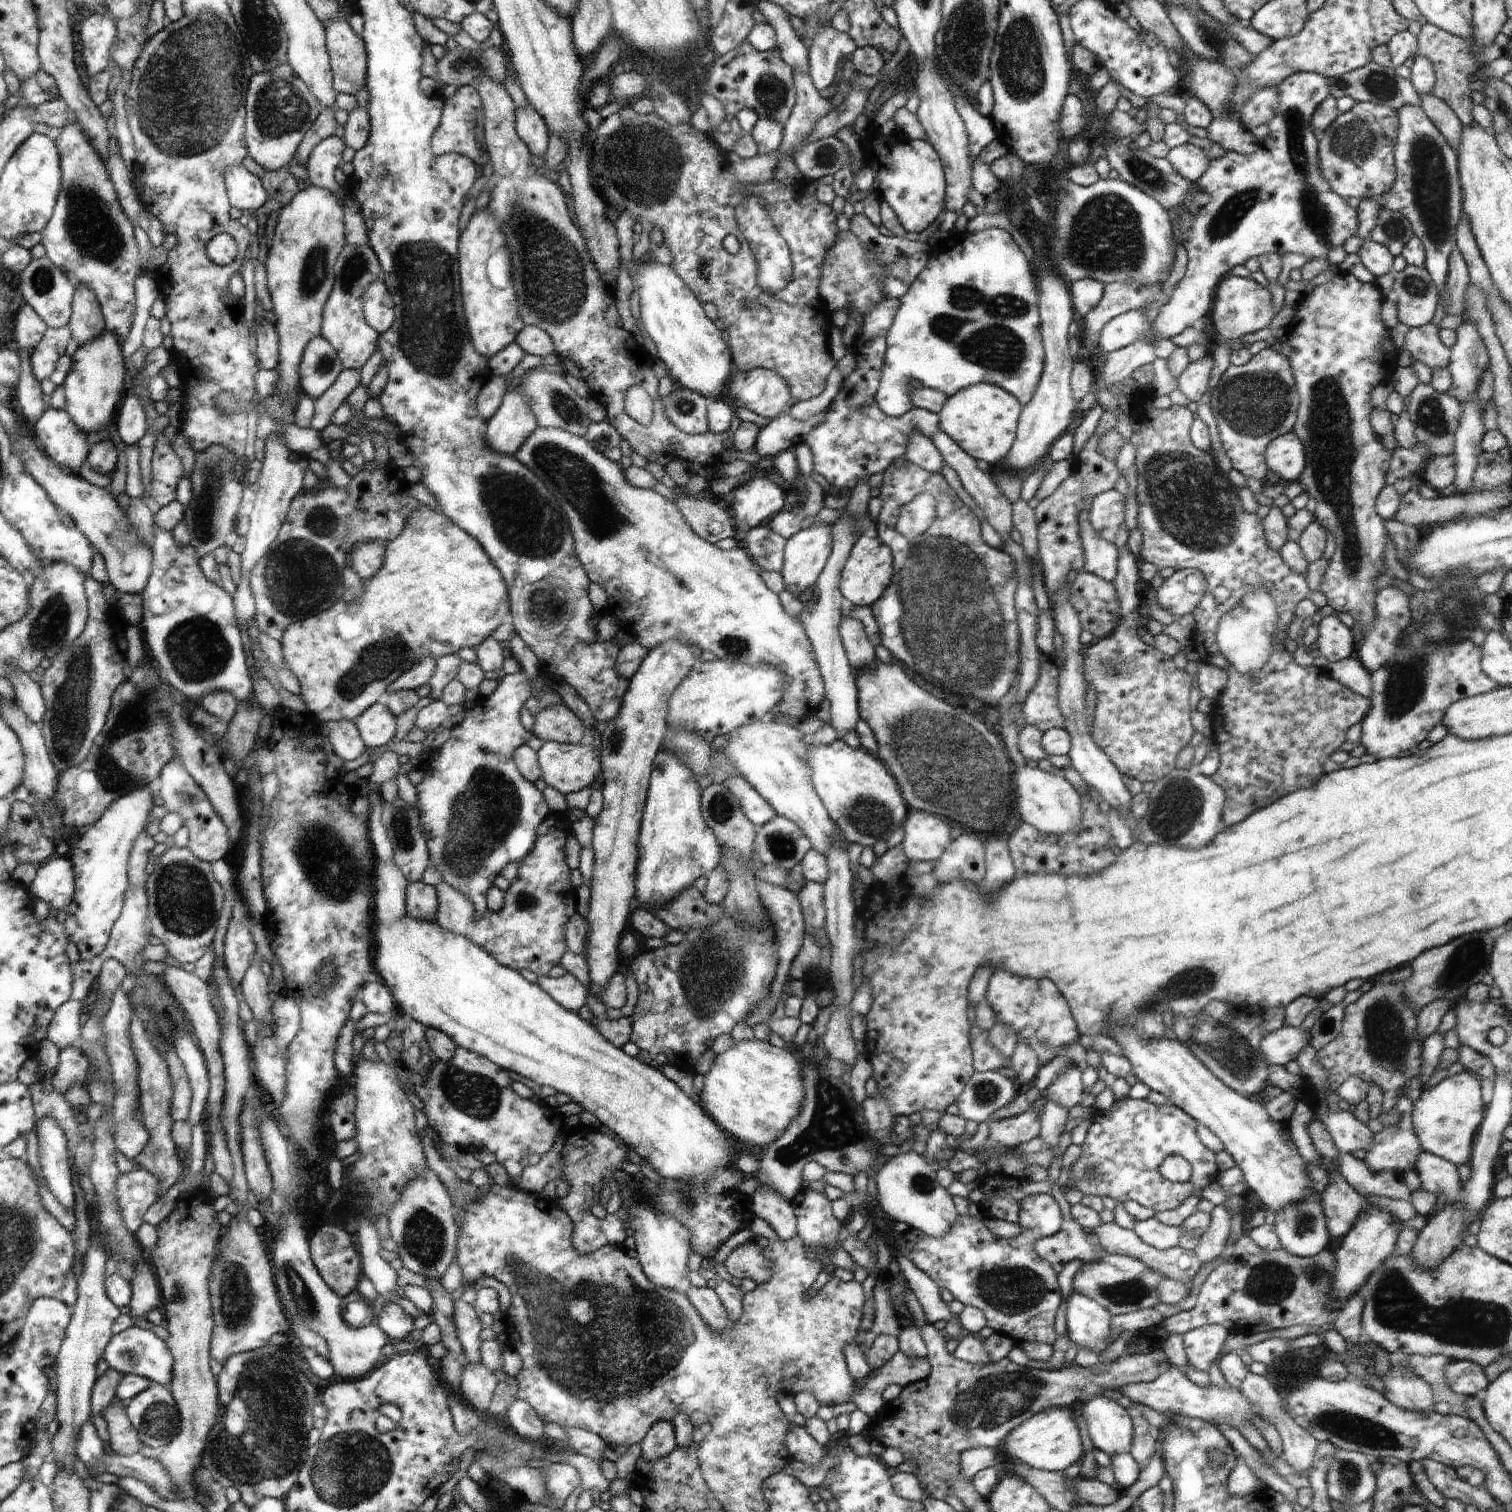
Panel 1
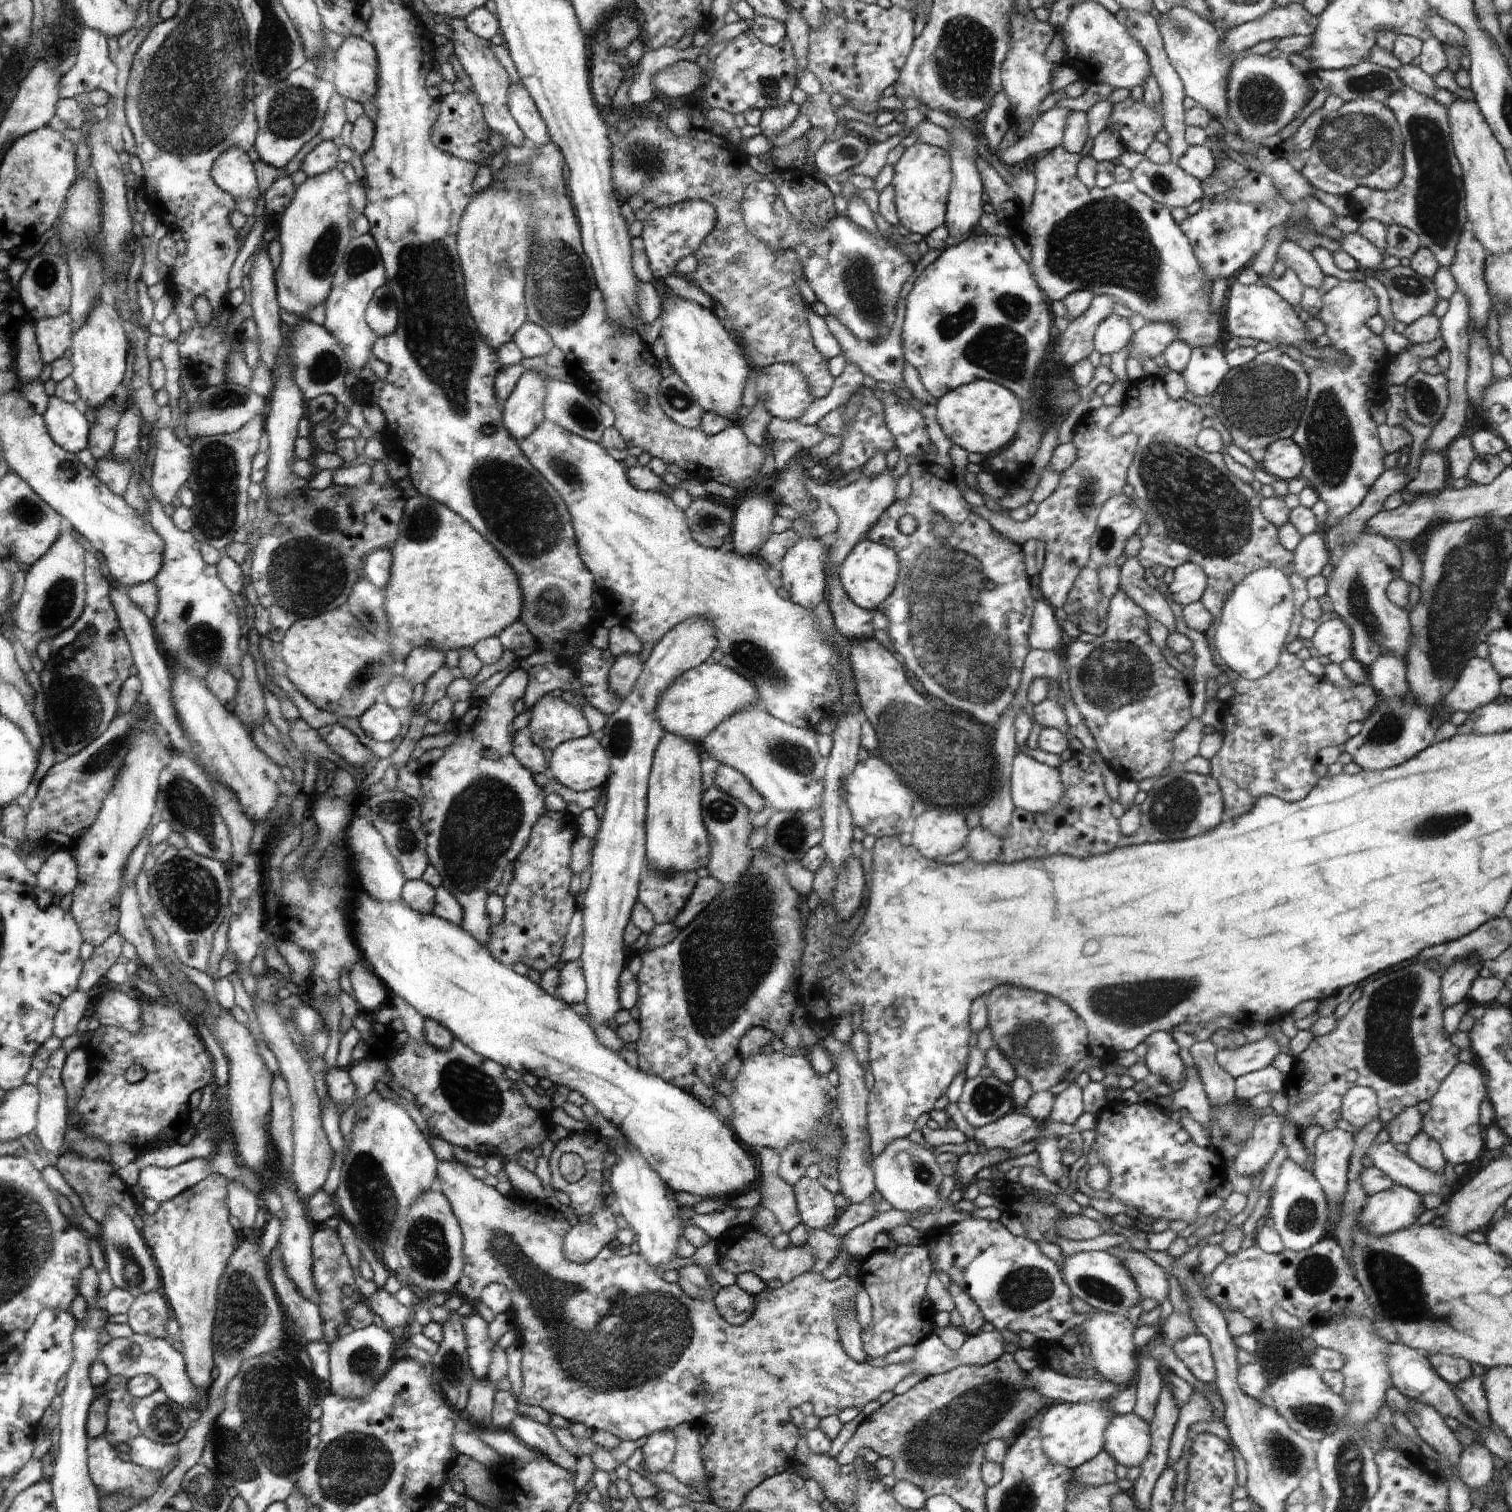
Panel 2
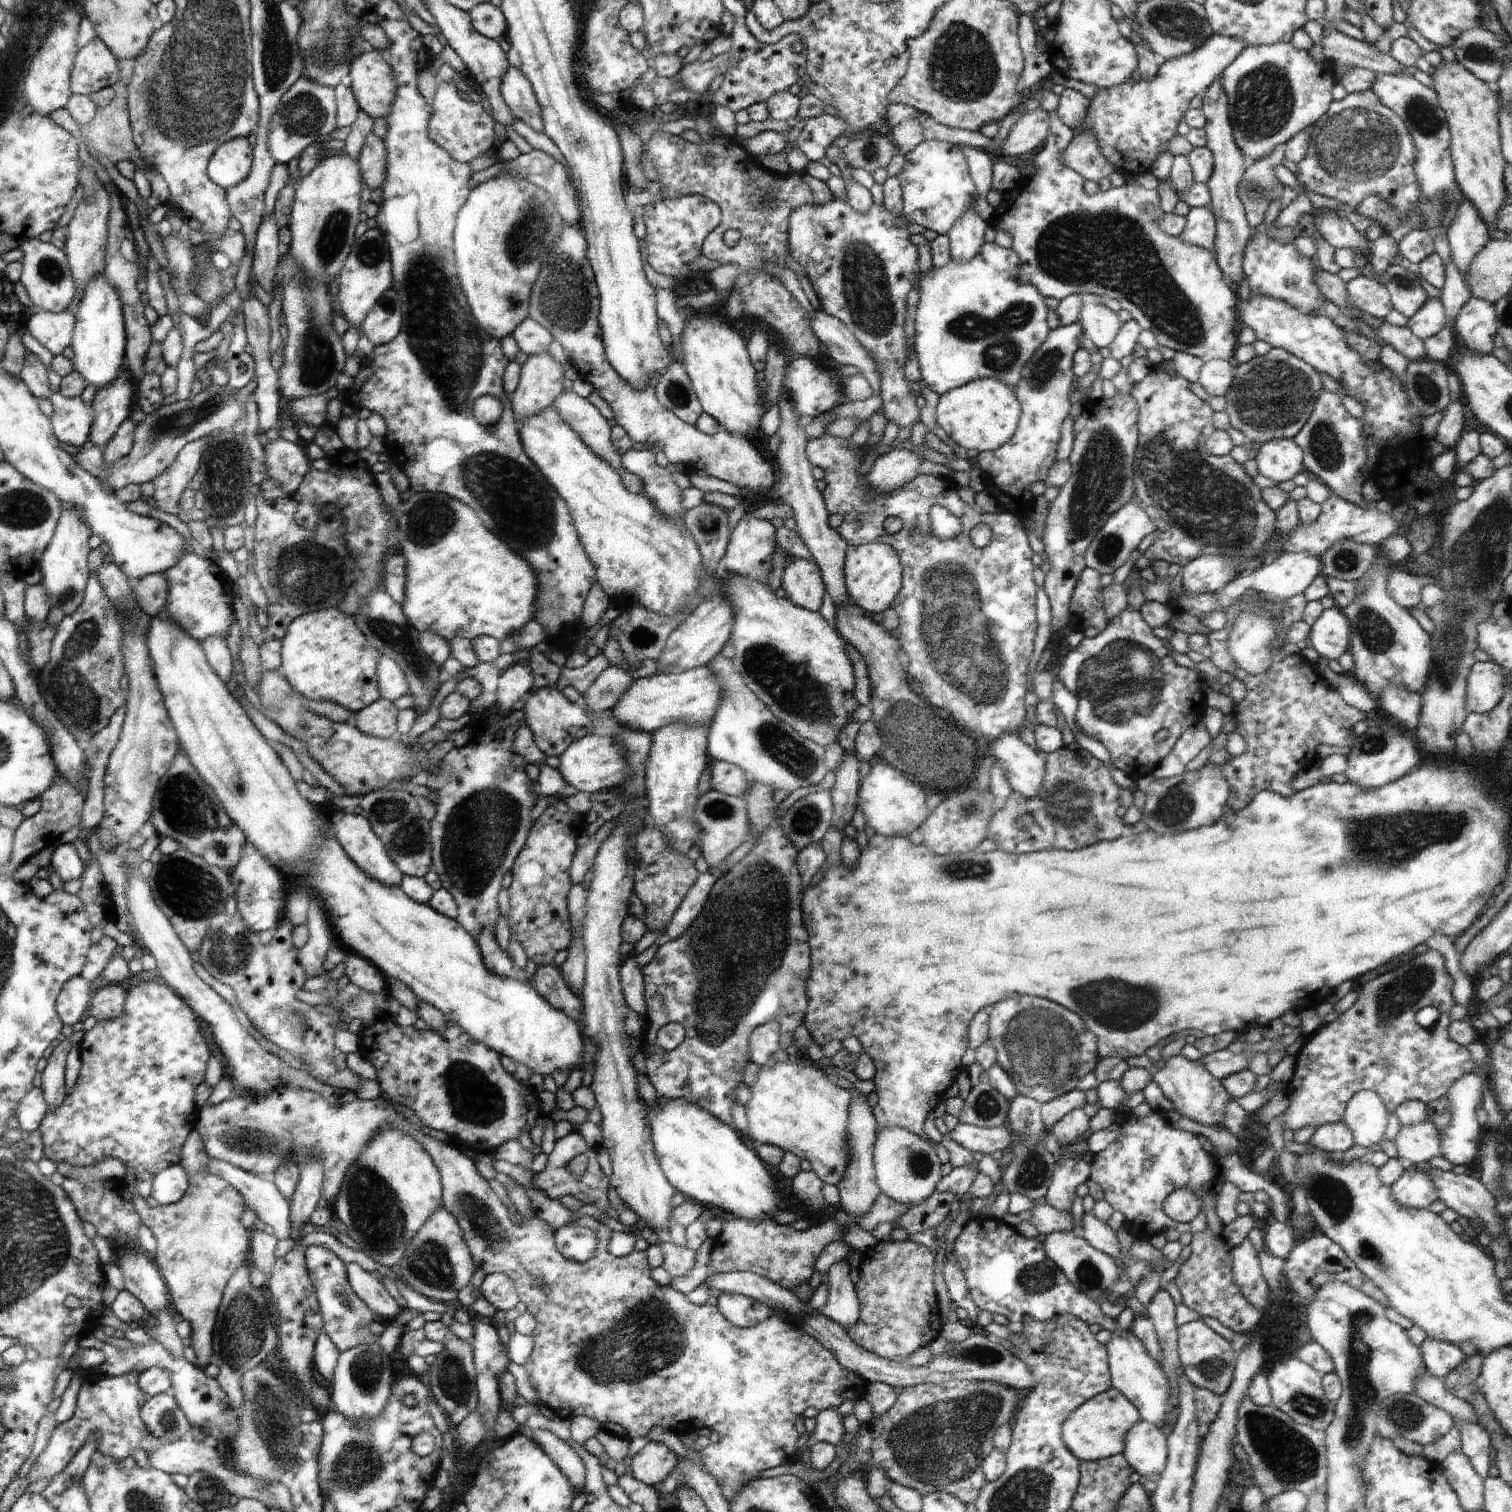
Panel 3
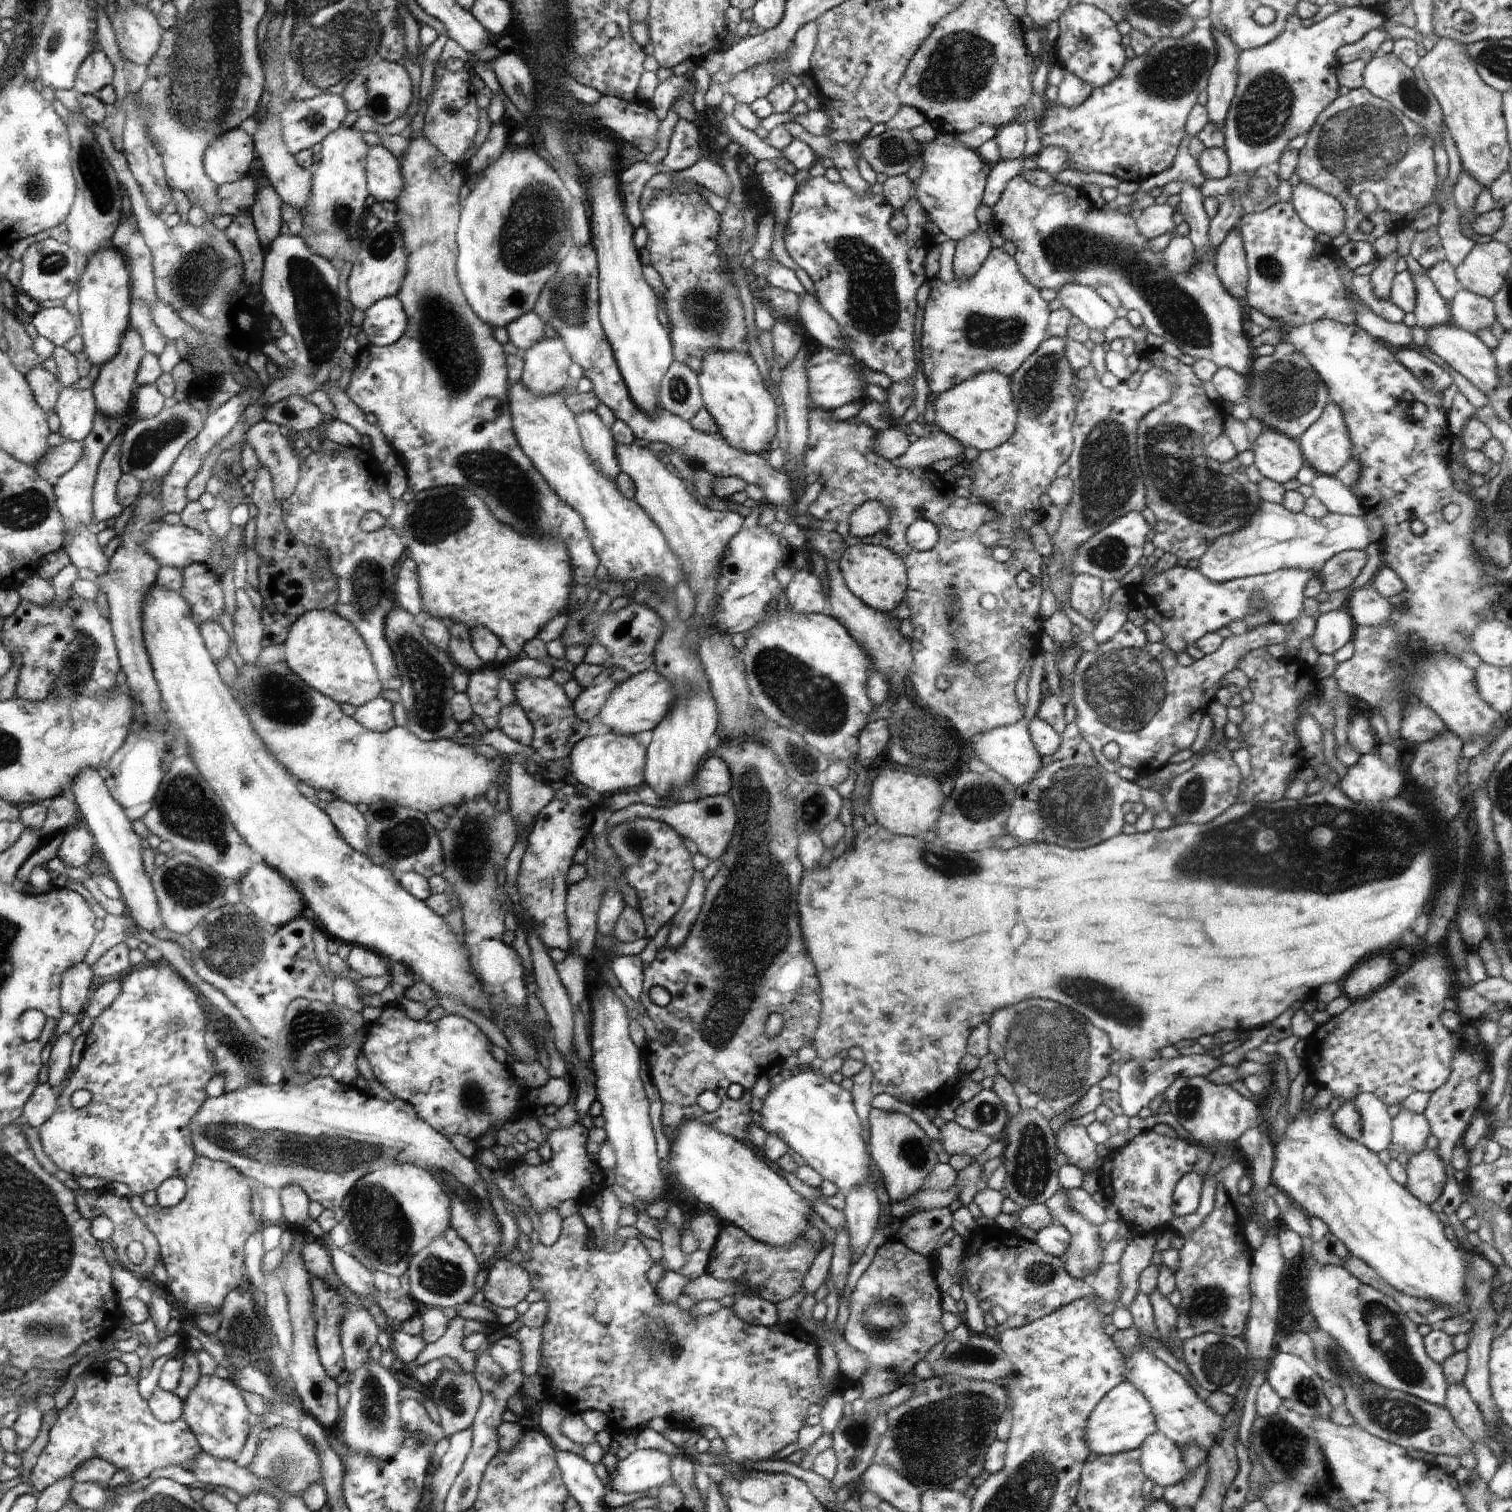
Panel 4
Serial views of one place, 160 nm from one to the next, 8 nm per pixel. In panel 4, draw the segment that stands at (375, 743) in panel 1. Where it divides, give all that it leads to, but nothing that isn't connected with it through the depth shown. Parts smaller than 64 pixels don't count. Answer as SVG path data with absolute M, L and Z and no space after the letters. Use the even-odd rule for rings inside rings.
M378 695L378 698L373 698L372 701L359 706L353 717L369 731L385 733L394 726L392 704L380 695Z

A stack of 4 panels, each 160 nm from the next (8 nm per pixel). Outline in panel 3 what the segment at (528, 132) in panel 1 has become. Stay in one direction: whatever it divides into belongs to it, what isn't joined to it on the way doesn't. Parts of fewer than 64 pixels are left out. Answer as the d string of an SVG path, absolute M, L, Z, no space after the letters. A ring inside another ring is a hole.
M506 69L501 82L501 94L514 115L538 132L543 130L541 106L528 77L519 69Z

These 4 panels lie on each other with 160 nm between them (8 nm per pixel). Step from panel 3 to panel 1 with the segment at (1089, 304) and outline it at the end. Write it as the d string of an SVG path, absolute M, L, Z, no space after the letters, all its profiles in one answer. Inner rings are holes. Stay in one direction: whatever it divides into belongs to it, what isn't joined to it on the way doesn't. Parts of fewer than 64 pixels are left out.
M1134 309L1109 320L1102 327L1098 345L1108 354L1144 337L1155 338L1155 333L1151 330L1151 322L1144 318L1144 313Z

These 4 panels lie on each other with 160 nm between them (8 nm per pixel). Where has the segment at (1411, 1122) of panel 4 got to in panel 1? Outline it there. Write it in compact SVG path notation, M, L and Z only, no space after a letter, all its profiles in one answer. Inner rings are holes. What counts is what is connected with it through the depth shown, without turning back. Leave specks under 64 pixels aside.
M1422 1150L1415 1162L1415 1171L1421 1180L1421 1188L1437 1196L1444 1194L1446 1196L1446 1205L1448 1203L1452 1204L1461 1198L1462 1181L1458 1176L1458 1167L1453 1162Z

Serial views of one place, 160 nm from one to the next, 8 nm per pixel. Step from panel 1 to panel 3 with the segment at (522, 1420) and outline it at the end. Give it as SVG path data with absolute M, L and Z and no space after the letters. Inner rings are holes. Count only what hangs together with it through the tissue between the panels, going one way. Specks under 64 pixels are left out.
M526 1429L525 1433L545 1449L571 1484L578 1487L580 1493L585 1493L586 1469L578 1453L550 1431Z

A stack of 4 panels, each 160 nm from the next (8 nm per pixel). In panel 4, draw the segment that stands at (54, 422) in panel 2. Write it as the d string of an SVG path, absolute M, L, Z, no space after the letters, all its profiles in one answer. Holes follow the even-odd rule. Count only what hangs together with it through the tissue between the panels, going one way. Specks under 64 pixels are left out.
M63 387L55 404L59 418L59 433L66 440L84 442L92 432L96 407L92 389L85 387Z

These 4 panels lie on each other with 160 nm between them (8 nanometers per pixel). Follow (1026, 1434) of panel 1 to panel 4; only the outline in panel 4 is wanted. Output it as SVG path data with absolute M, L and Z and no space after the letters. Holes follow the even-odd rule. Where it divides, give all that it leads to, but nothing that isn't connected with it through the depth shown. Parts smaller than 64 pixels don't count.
M1130 1381L1117 1384L1089 1414L1085 1426L1085 1439L1091 1452L1113 1455L1137 1449L1150 1435L1157 1432L1157 1424L1146 1395Z

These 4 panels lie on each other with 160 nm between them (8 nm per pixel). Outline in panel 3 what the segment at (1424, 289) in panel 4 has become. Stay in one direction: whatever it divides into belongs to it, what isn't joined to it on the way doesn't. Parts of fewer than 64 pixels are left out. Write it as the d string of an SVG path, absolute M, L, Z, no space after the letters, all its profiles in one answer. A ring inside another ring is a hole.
M1438 297L1428 298L1413 317L1407 322L1407 327L1422 340L1438 334L1444 328L1445 310Z

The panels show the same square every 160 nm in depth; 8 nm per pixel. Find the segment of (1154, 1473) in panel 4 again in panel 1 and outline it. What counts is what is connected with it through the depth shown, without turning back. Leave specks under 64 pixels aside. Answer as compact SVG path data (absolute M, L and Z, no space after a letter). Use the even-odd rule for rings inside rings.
M1097 1396L1084 1402L1082 1415L1086 1417L1088 1434L1095 1448L1110 1457L1130 1452L1134 1429L1127 1409Z

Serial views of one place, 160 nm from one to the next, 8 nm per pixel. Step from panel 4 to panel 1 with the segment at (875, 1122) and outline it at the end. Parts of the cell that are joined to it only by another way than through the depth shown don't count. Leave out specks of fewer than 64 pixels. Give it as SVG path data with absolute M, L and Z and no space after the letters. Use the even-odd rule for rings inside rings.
M910 1151L884 1161L875 1176L875 1196L884 1212L895 1221L908 1224L910 1229L919 1230L934 1238L949 1233L954 1221L959 1217L952 1201L953 1196L939 1185L936 1171L932 1162L927 1161L921 1154Z

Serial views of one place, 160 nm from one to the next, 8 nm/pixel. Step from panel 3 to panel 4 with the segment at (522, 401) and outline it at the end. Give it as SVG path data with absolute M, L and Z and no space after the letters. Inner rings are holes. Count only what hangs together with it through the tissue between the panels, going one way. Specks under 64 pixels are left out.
M544 337L525 350L521 380L535 395L560 393L566 386L570 353L560 338Z

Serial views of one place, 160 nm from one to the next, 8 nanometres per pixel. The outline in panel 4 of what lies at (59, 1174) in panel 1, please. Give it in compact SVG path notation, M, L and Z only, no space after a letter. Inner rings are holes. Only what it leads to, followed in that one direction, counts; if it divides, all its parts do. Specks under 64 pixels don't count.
M63 1033L50 1046L47 1063L49 1078L47 1083L54 1088L58 1088L69 1078L69 1062L73 1051L74 1039L70 1033Z

